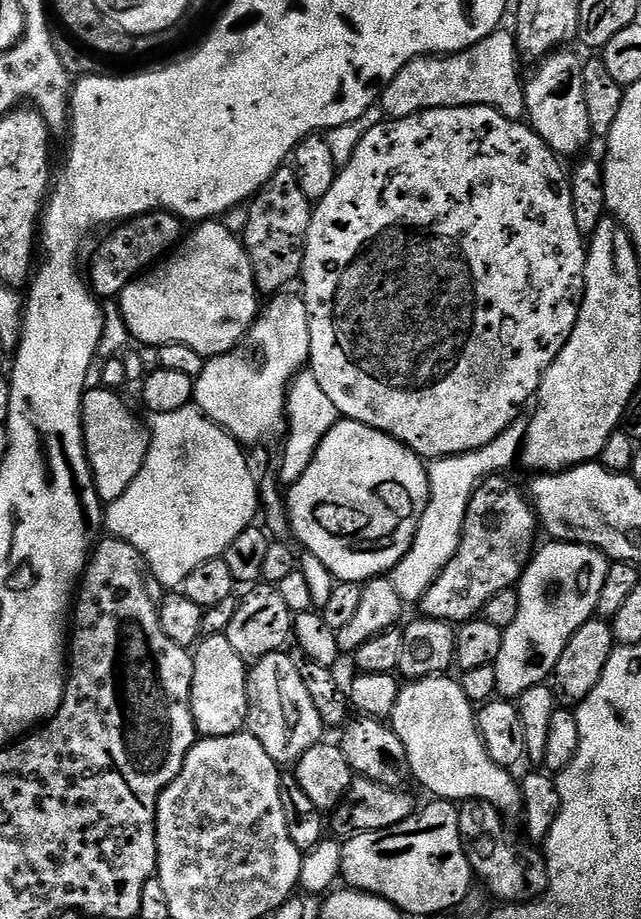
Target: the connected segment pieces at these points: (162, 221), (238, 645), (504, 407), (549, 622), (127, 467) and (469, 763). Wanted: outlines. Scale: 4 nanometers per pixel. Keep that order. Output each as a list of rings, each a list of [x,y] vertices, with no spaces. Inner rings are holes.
[[[148,212],[125,220],[111,229],[112,232],[96,248],[92,265],[87,265],[86,280],[97,297],[119,297],[122,291],[141,274],[147,273],[161,258],[167,257],[182,239],[182,221],[170,212]],[[159,256],[164,256],[160,257]],[[156,260],[156,261],[155,261]]]
[[[299,570],[294,574],[290,574],[285,581],[277,586],[260,582],[255,586],[249,587],[245,592],[248,593],[244,597],[242,595],[239,597],[236,613],[234,614],[234,618],[230,618],[230,626],[226,630],[226,635],[230,646],[234,646],[234,650],[238,650],[238,654],[244,661],[255,662],[262,659],[263,656],[269,656],[272,652],[281,651],[285,647],[284,643],[287,640],[289,643],[292,636],[294,614],[297,612],[307,612],[313,605],[307,581]]]
[[[478,106],[477,108],[435,108],[434,110],[426,110],[413,116],[407,116],[401,120],[389,119],[387,122],[374,126],[358,142],[348,166],[341,167],[337,171],[334,186],[330,186],[330,194],[326,194],[326,198],[322,198],[312,209],[310,226],[304,239],[304,266],[302,269],[302,281],[304,280],[302,295],[304,305],[308,311],[308,326],[310,328],[308,364],[313,378],[318,382],[318,386],[322,386],[322,394],[326,394],[326,398],[330,398],[330,402],[334,402],[337,413],[343,419],[362,422],[374,430],[385,432],[387,436],[393,436],[395,440],[405,444],[417,456],[431,462],[433,460],[445,460],[447,456],[457,456],[463,452],[473,452],[482,446],[486,446],[486,442],[494,442],[494,438],[498,438],[498,434],[502,434],[502,430],[506,430],[506,426],[510,426],[510,422],[521,415],[523,408],[520,407],[528,399],[531,401],[539,393],[544,372],[552,365],[554,358],[558,358],[562,346],[566,346],[566,342],[576,325],[576,319],[580,313],[580,303],[584,297],[584,271],[586,270],[586,258],[588,257],[586,237],[581,234],[578,230],[578,224],[574,222],[572,188],[566,179],[566,168],[564,172],[564,168],[560,164],[563,164],[561,157],[557,156],[550,146],[546,146],[546,142],[542,142],[540,135],[533,132],[527,123],[520,120],[510,120],[498,110],[486,106]]]
[[[548,542],[539,552],[540,549],[529,559],[519,578],[518,587],[515,589],[518,614],[514,622],[510,622],[504,629],[502,648],[498,650],[494,665],[496,690],[504,698],[518,698],[526,690],[530,690],[530,686],[545,683],[555,673],[558,658],[562,658],[562,650],[566,650],[566,642],[574,638],[574,634],[587,620],[596,616],[598,594],[602,594],[602,582],[606,582],[610,561],[599,548],[590,548],[587,544]]]
[[[112,390],[84,393],[84,453],[88,456],[88,465],[92,467],[92,481],[96,483],[96,493],[105,505],[113,504],[138,478],[138,470],[146,462],[148,447],[152,441],[149,425],[144,424],[119,400]]]
[[[441,674],[405,683],[392,707],[390,727],[406,748],[408,771],[433,797],[453,802],[485,800],[505,817],[519,817],[524,811],[517,777],[498,766],[486,754],[476,728],[474,705],[466,698],[459,679]]]

